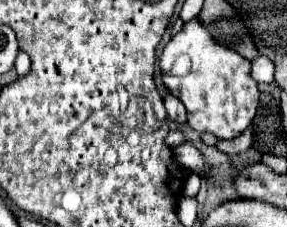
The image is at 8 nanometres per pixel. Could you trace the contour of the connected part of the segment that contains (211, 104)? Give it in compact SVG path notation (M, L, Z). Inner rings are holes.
M192 19L174 35L160 55L160 75L164 87L180 99L188 111L188 125L198 133L212 133L218 139L242 135L254 121L260 105L258 83L250 77L250 61L218 45L206 27Z

